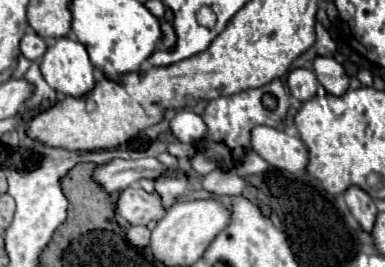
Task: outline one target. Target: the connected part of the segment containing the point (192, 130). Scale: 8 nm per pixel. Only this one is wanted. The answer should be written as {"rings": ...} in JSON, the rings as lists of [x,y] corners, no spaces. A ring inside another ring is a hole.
{"rings":[[[177,111],[177,115],[171,119],[171,131],[183,143],[199,143],[207,133],[207,125],[197,113]]]}

